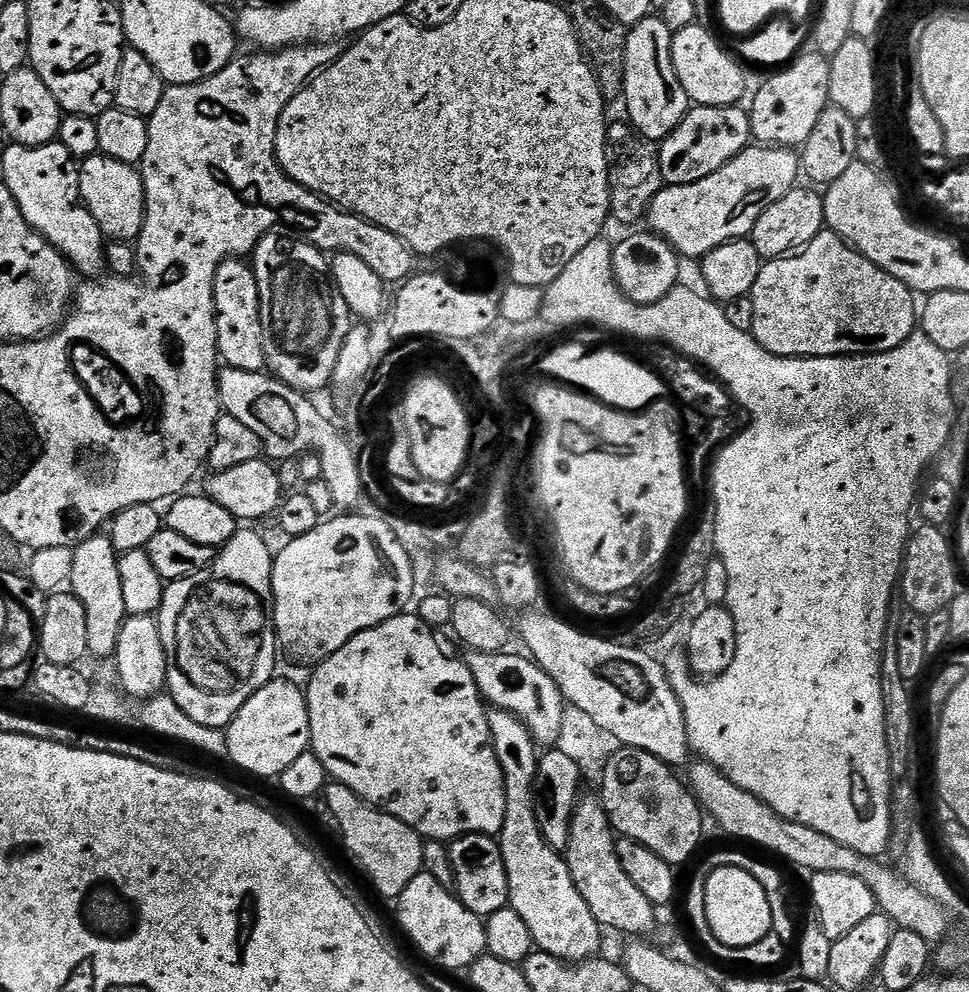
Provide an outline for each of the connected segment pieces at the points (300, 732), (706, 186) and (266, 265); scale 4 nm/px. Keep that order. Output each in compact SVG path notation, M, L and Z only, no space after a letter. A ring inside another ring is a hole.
M273 678L255 692L226 729L226 756L252 776L279 777L294 758L309 751L312 743L305 689L280 679Z
M749 146L726 162L722 170L714 170L714 174L698 182L661 188L648 207L646 224L681 257L702 258L726 242L751 237L754 222L762 210L797 187L799 180L796 179L801 176L800 158L793 149Z
M280 230L260 239L254 249L258 278L262 346L267 371L300 393L329 387L343 340L354 324L346 302L336 291L325 253L307 239L284 240Z

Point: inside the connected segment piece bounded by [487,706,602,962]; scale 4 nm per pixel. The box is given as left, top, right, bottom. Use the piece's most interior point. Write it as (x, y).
(542, 892)

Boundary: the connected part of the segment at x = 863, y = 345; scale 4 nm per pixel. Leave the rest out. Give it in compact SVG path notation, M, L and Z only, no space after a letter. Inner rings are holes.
M831 230L819 232L814 238L814 242L810 242L795 254L767 261L761 267L758 282L754 282L750 295L754 302L754 326L751 334L762 347L770 350L770 354L778 354L779 356L867 356L870 352L885 352L902 346L902 342L906 342L906 338L910 338L918 328L918 300L912 289L907 288L898 278L886 274L886 270L874 266L874 262L867 260L861 252L857 252L837 232Z

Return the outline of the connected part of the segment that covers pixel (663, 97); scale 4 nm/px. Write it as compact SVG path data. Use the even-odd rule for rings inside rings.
M650 14L645 20L631 25L624 51L622 101L628 107L627 119L645 140L663 142L682 122L690 101L672 61L673 32L659 15Z

